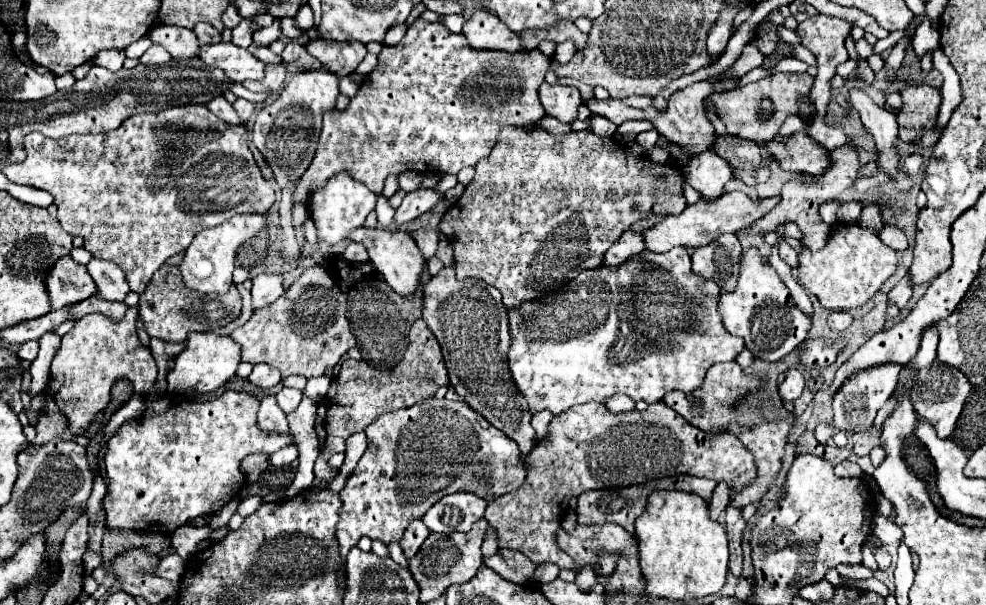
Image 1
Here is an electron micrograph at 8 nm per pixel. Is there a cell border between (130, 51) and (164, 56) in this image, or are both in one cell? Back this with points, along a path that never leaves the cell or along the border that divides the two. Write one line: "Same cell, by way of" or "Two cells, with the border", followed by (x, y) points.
Two cells, with the border (138, 60), (153, 44)

